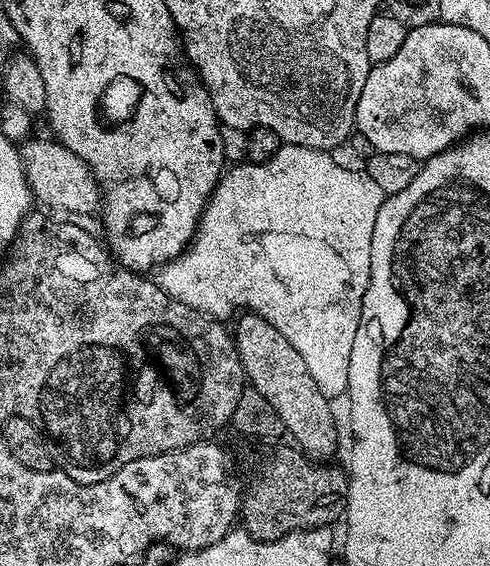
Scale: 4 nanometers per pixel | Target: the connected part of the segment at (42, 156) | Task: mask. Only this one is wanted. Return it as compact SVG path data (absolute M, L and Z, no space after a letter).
M30 139L20 146L21 161L25 165L25 178L29 184L29 190L38 202L50 205L53 209L62 209L62 214L89 213L93 209L93 200L98 200L99 193L95 188L92 173L89 166L79 155L75 155L69 149L63 148L56 140L36 141Z

